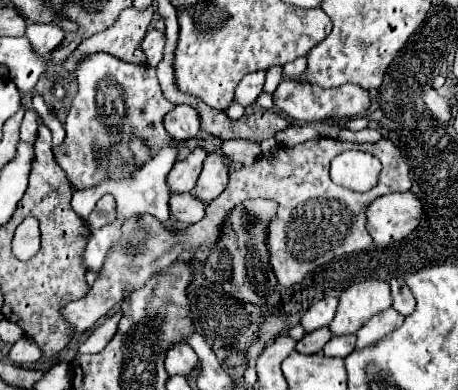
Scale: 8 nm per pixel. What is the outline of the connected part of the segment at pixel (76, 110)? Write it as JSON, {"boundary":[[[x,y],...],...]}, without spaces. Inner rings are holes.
{"boundary":[[[97,53],[81,61],[75,75],[79,91],[65,119],[67,137],[55,151],[57,163],[67,169],[67,179],[75,189],[91,189],[101,181],[133,175],[141,165],[135,163],[135,155],[129,149],[131,135],[143,137],[151,157],[171,143],[171,137],[161,127],[161,119],[175,105],[161,95],[153,67],[121,63],[113,55]]]}

